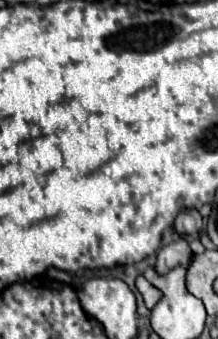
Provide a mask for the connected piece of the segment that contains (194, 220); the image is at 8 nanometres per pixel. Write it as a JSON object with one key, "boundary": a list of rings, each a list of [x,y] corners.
{"boundary":[[[190,209],[190,213],[180,213],[174,221],[174,229],[180,233],[180,235],[186,235],[190,233],[190,237],[198,235],[198,231],[202,229],[202,217],[196,209]]]}

